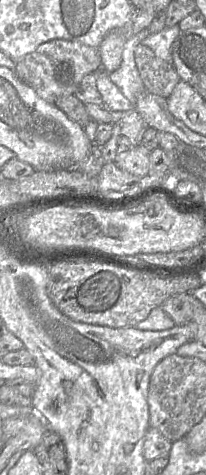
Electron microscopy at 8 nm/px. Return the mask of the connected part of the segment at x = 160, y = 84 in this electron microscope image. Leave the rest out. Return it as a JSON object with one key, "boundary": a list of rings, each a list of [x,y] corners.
{"boundary":[[[143,44],[136,46],[134,59],[139,76],[151,94],[167,99],[181,81],[173,63],[158,58],[152,49]]]}

